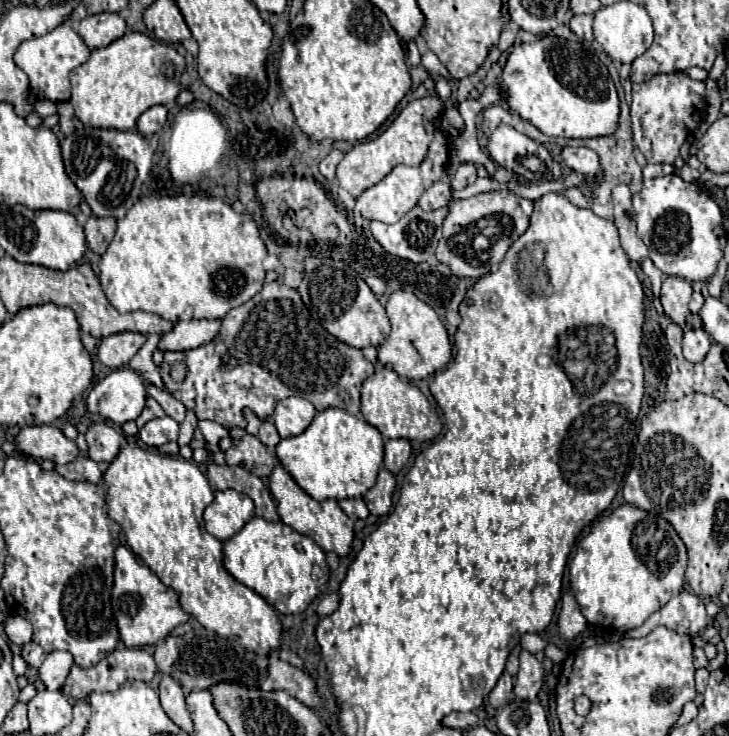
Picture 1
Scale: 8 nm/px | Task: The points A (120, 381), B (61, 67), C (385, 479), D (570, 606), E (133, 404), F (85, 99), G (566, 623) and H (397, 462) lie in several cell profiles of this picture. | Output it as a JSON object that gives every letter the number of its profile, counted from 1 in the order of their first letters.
{"A":1,"B":2,"C":3,"D":4,"E":1,"F":5,"G":4,"H":6}

